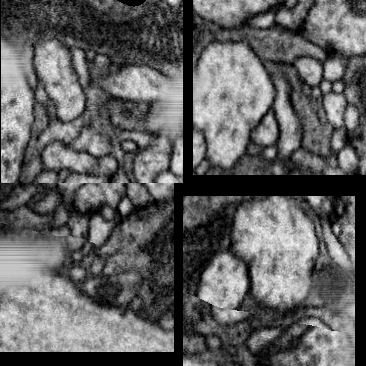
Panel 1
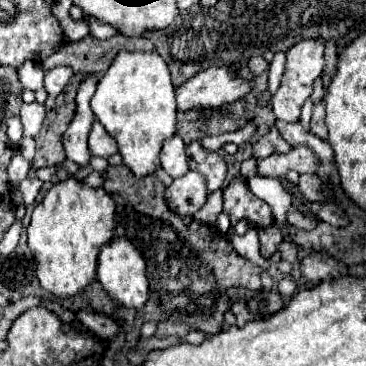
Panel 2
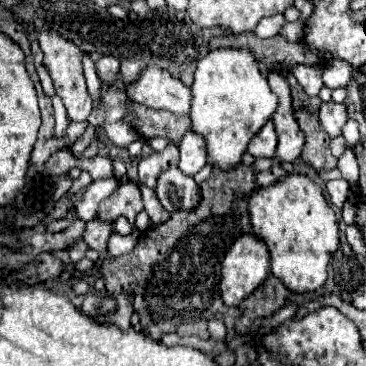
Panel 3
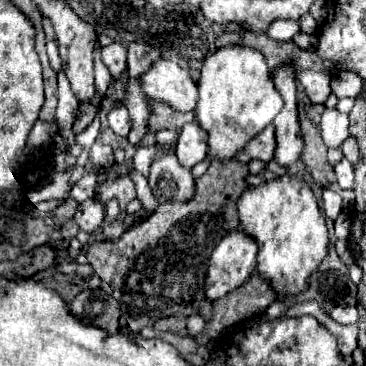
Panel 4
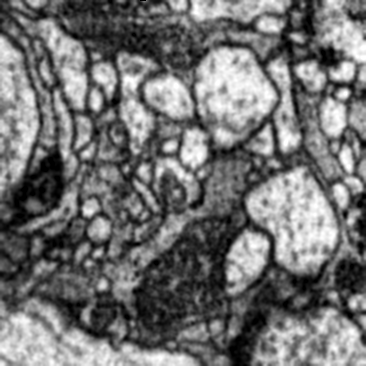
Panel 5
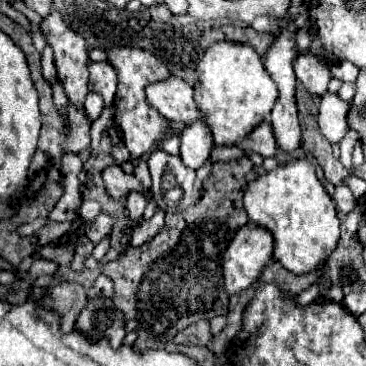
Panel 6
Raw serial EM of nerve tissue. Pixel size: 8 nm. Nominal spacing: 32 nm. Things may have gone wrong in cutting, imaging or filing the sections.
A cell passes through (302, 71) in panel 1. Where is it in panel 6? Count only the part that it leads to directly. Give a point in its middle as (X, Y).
(316, 74)

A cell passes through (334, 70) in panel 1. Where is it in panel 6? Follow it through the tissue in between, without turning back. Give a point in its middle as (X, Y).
(348, 72)

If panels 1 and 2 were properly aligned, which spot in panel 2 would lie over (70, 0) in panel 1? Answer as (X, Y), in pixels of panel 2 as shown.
(288, 2)

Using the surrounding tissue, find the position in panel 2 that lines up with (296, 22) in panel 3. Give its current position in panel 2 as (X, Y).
(69, 22)

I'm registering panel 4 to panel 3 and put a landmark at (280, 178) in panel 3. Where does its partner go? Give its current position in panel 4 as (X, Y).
(275, 182)

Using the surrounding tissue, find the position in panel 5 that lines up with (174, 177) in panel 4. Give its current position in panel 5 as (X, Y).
(179, 184)

